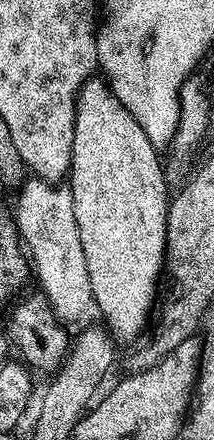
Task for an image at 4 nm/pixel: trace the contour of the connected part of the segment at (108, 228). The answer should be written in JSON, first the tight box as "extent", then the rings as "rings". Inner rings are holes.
{"extent":[67,77,171,344],"rings":[[[90,77],[77,93],[75,139],[67,186],[73,194],[75,225],[79,225],[83,257],[87,257],[87,277],[91,277],[93,303],[101,310],[105,318],[104,326],[118,344],[136,344],[146,334],[159,299],[171,187],[167,182],[162,156],[160,159],[157,155],[160,155],[158,148],[147,141],[147,133],[143,133],[143,129],[139,129],[139,121],[135,121],[135,117],[123,109],[123,101],[115,97],[108,82],[101,77]]]}

